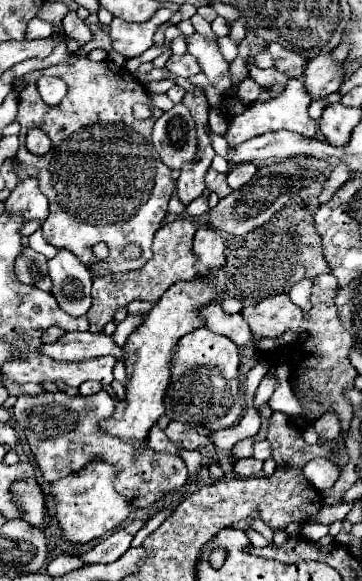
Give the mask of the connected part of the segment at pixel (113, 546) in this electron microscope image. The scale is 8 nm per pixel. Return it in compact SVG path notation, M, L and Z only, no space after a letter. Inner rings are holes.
M157 509L151 511L151 513L147 513L147 515L143 515L143 517L139 517L139 519L135 519L133 523L125 525L123 529L113 531L113 533L107 535L101 543L97 543L89 553L81 555L83 561L89 563L89 565L93 565L93 563L113 563L113 561L117 561L117 559L131 547L131 541L133 541L133 537L135 537L135 533L137 533L155 513L157 513Z

